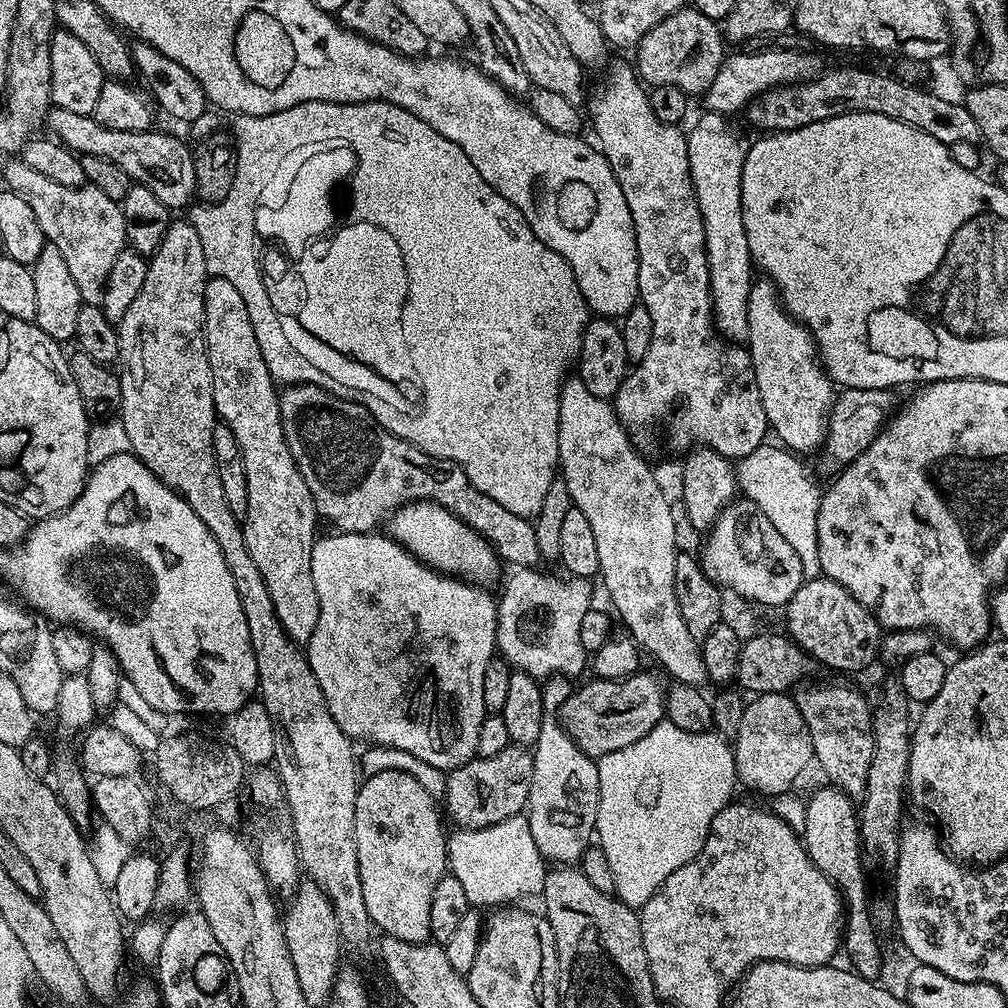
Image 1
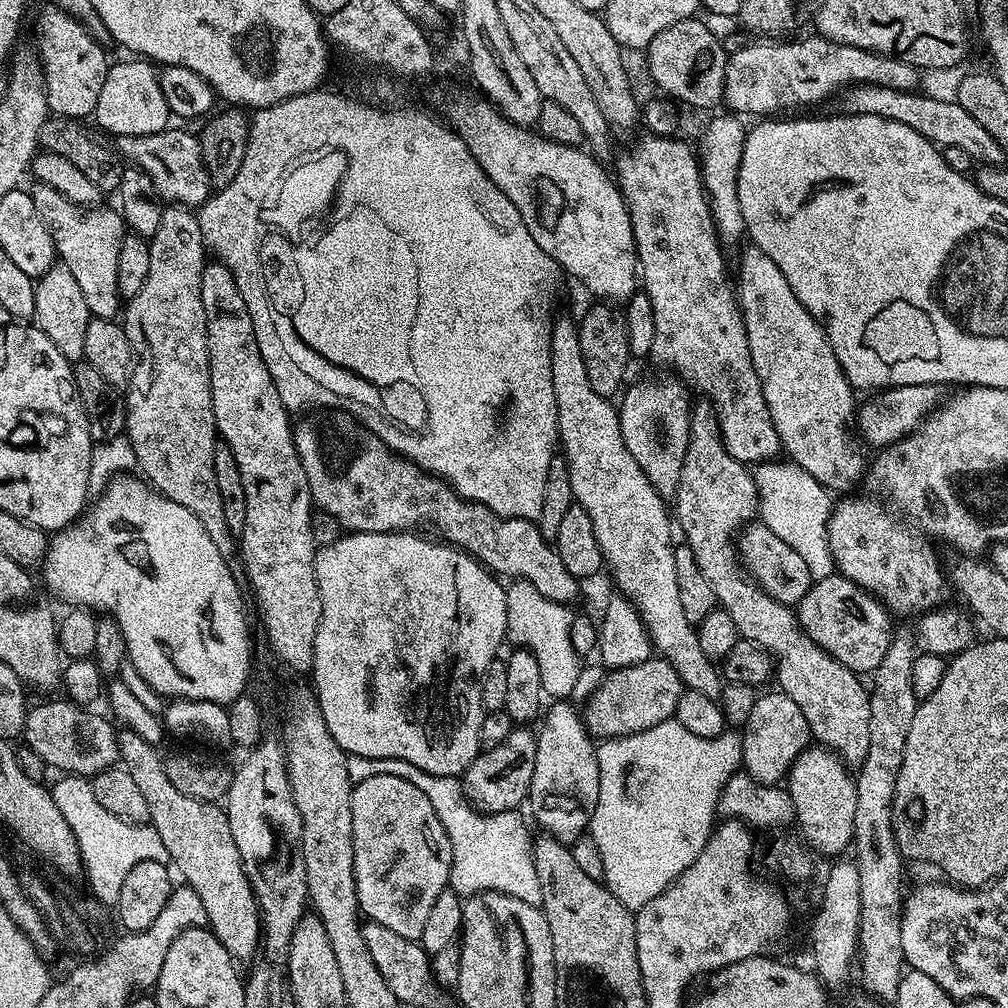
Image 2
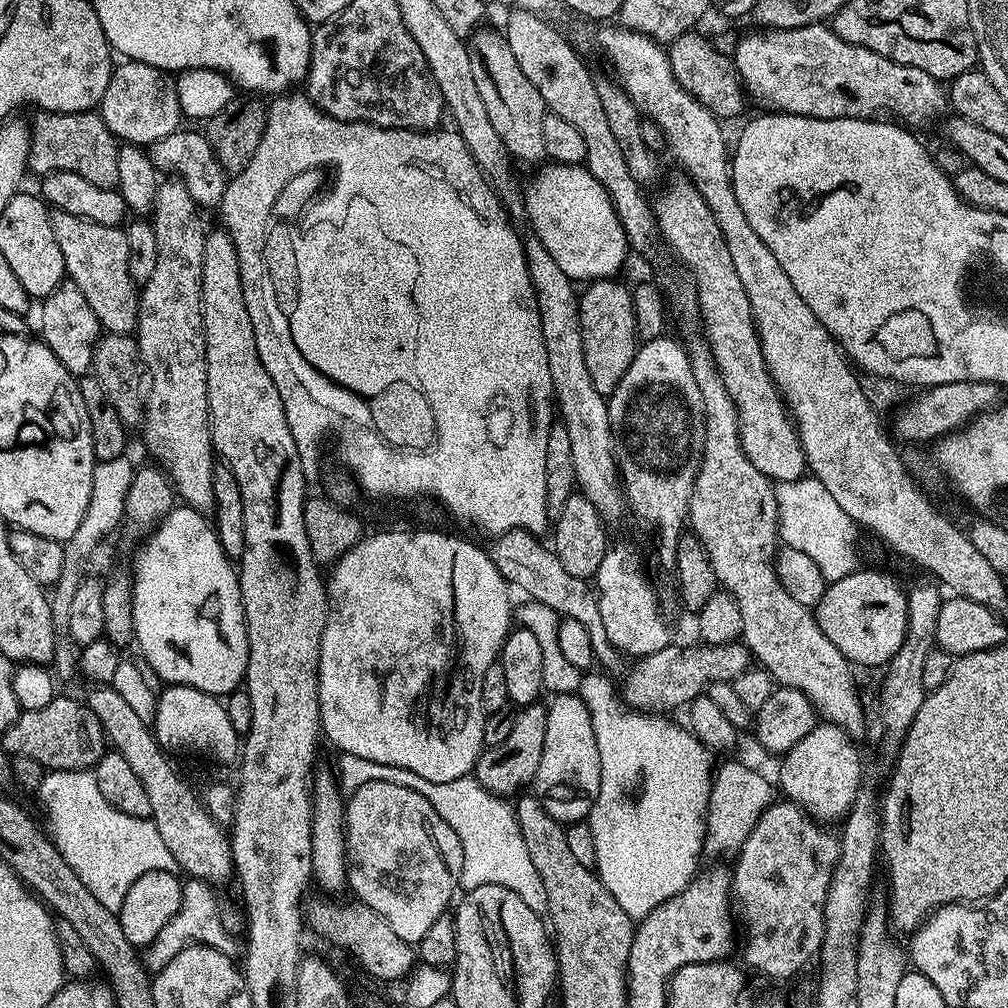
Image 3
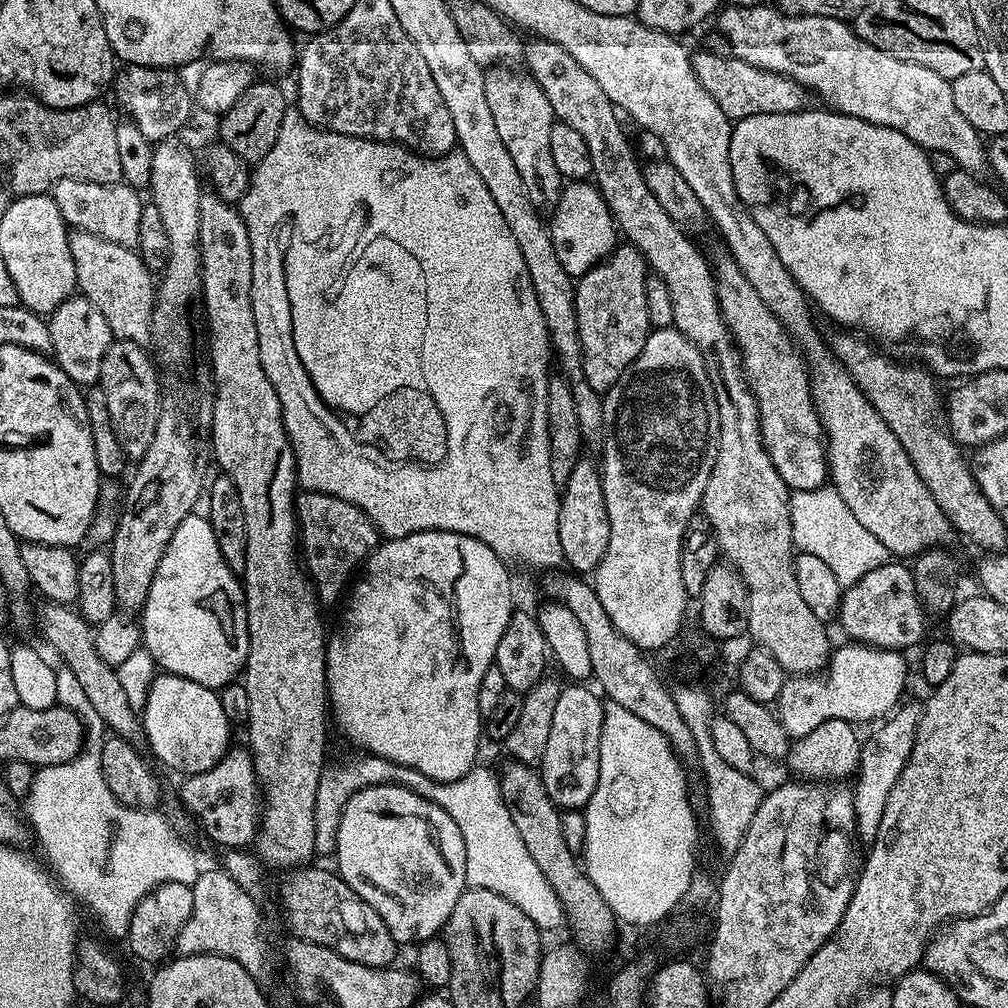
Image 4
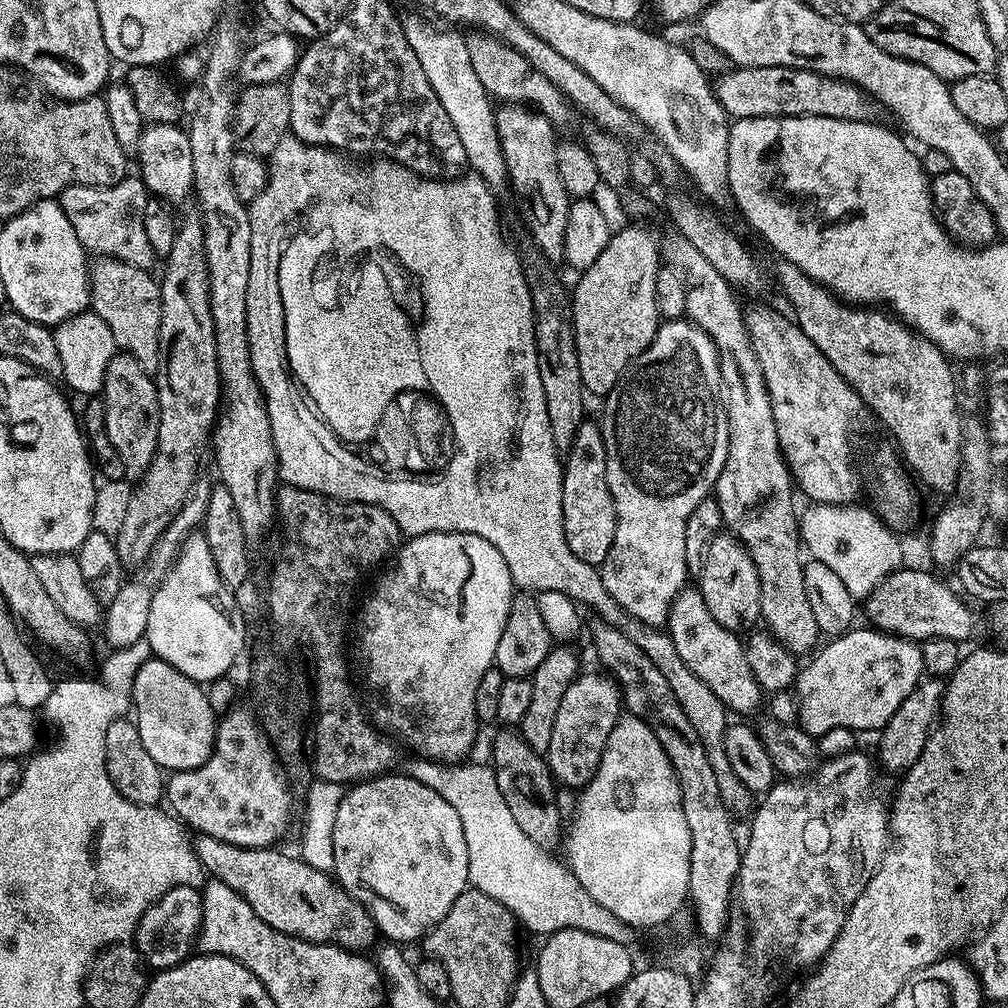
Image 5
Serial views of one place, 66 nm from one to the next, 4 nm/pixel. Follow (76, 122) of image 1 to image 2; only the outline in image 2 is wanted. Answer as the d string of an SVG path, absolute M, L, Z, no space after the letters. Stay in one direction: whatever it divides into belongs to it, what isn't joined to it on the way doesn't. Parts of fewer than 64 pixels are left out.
M169 126L158 134L115 137L114 147L131 167L141 168L150 177L156 196L161 201L168 200L164 202L169 205L196 210L213 195L214 189L200 156L200 142L193 133L191 136L180 128Z

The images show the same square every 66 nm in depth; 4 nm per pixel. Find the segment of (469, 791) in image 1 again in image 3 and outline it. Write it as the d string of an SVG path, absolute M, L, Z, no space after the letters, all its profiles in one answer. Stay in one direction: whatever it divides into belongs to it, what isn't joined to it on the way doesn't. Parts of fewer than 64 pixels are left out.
M537 702L521 707L516 712L516 725L510 730L510 738L501 744L485 747L476 762L474 775L476 780L493 796L512 798L535 781L538 774L538 762L542 762L542 745L546 742L547 707Z

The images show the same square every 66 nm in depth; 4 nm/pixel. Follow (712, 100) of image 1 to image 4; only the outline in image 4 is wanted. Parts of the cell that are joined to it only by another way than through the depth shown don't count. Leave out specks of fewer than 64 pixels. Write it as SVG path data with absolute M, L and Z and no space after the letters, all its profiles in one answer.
M728 6L719 16L719 31L731 42L732 55L736 59L760 68L763 72L777 72L780 76L788 76L798 81L809 93L820 92L821 98L828 103L825 105L833 112L898 130L906 138L913 140L919 148L928 152L943 150L945 154L953 156L957 169L980 174L988 168L988 149L985 141L981 133L976 132L974 126L970 126L970 122L962 118L962 114L958 114L958 106L954 106L952 81L942 78L942 74L934 74L934 70L926 70L926 66L894 58L894 54L886 54L886 50L870 46L870 42L858 38L851 23L842 20L825 16L786 16L775 6Z

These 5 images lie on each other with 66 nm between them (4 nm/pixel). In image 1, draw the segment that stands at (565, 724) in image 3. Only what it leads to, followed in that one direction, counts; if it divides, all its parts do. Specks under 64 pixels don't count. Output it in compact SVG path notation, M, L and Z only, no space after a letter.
M555 715L544 717L544 725L531 749L534 774L530 782L526 815L534 846L538 846L545 861L568 866L580 857L594 840L596 815L600 801L598 763L588 756L566 734Z

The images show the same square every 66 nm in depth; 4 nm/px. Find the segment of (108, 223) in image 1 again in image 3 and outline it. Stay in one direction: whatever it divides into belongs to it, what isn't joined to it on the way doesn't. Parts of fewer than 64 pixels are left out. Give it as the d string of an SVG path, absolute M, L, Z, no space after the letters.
M59 210L52 212L54 238L62 250L62 262L67 279L90 302L94 318L98 318L105 333L135 333L138 322L140 294L138 285L130 278L130 252L126 250L124 228L114 224L99 224Z

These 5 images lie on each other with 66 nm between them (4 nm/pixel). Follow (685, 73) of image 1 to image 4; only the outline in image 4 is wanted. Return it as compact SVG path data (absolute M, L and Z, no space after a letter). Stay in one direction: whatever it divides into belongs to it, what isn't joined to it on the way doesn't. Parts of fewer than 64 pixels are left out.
M707 50L691 53L692 69L704 89L712 95L714 102L718 102L720 112L728 116L729 121L735 122L742 118L750 118L754 114L790 114L805 111L804 104L810 99L809 93L796 80L788 76L780 76L777 72L763 72L760 68L750 66L735 56L718 56Z

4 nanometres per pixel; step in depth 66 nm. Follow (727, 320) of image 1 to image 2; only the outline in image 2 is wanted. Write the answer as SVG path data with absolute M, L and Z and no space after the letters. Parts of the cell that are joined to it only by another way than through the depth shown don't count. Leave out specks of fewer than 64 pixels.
M725 112L714 117L706 126L702 136L703 150L700 150L701 180L704 183L708 205L716 234L723 245L736 243L745 237L745 220L742 218L741 203L738 202L737 176L742 160L742 150L747 136L739 117Z

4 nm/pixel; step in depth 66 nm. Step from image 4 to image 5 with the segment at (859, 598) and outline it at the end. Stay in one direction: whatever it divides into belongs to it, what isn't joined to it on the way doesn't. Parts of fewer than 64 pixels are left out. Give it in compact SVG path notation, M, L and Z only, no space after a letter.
M903 566L890 573L863 601L862 612L868 615L867 623L873 629L915 642L923 642L931 636L957 642L970 639L976 632L975 610L955 587L952 589L932 575L931 571L910 570Z

